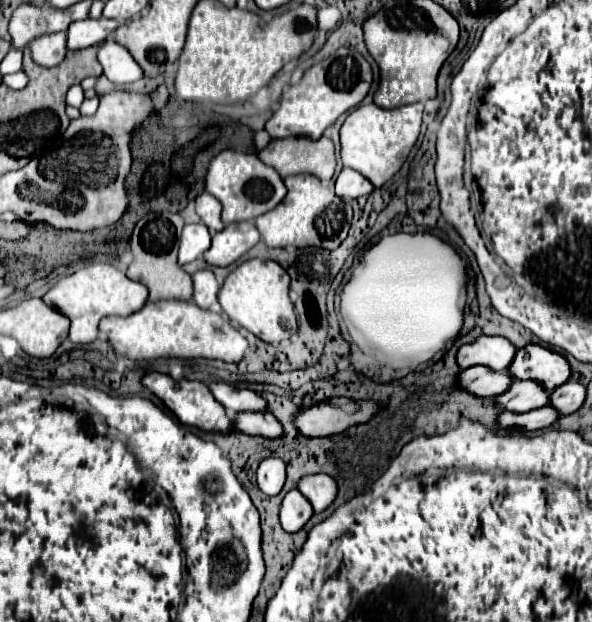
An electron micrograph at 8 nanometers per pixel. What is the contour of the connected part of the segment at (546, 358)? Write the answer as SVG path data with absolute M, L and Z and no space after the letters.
M526 345L520 349L508 367L508 373L516 381L520 379L534 379L540 381L548 391L554 391L558 385L564 385L572 377L570 363L564 355L554 353L540 345Z

